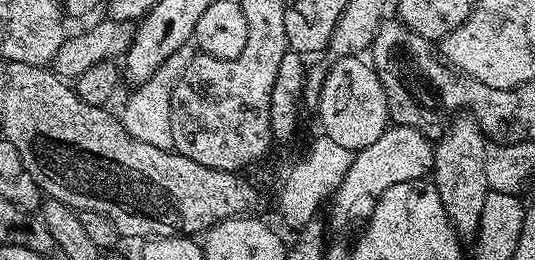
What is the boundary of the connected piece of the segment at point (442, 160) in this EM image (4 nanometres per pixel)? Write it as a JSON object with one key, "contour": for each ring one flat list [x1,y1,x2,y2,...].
{"contour":[[473,117,455,118,446,128,445,135,434,143,432,186,444,205,444,213,448,213,454,230,462,237,478,234,480,213,484,213,484,197,488,197,490,192,484,169,487,148,488,140]]}

